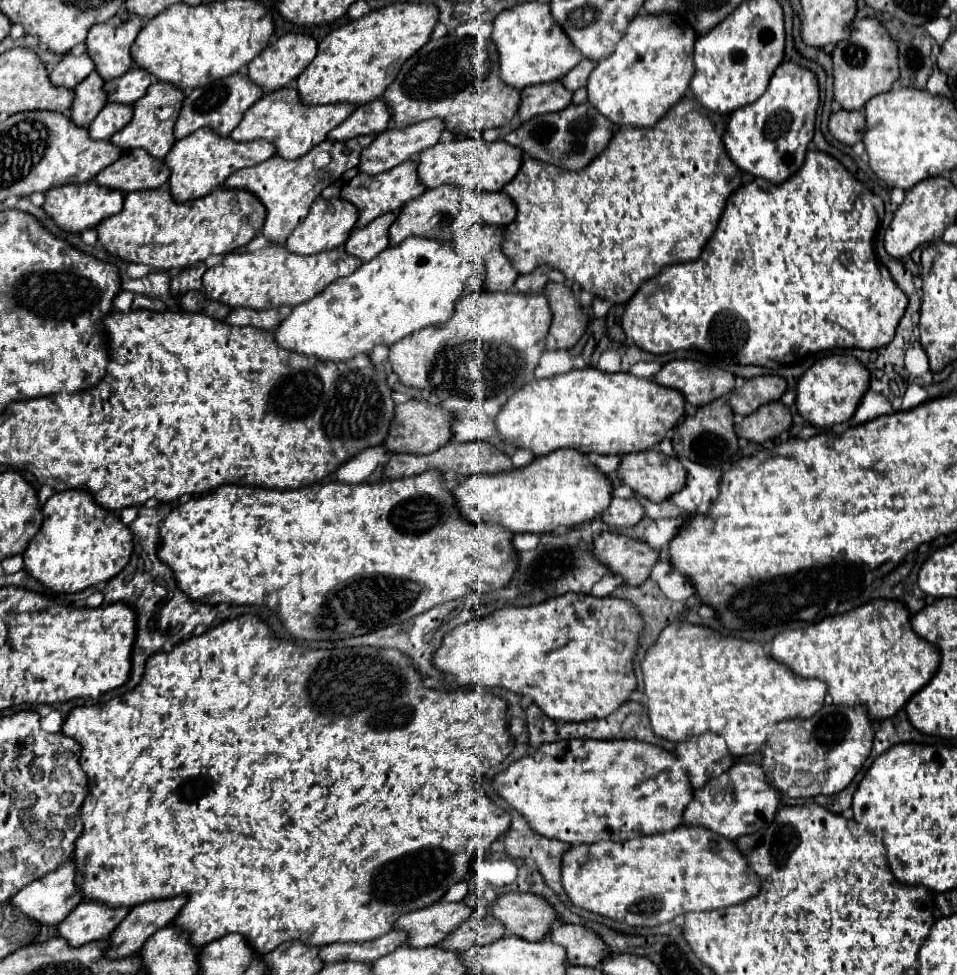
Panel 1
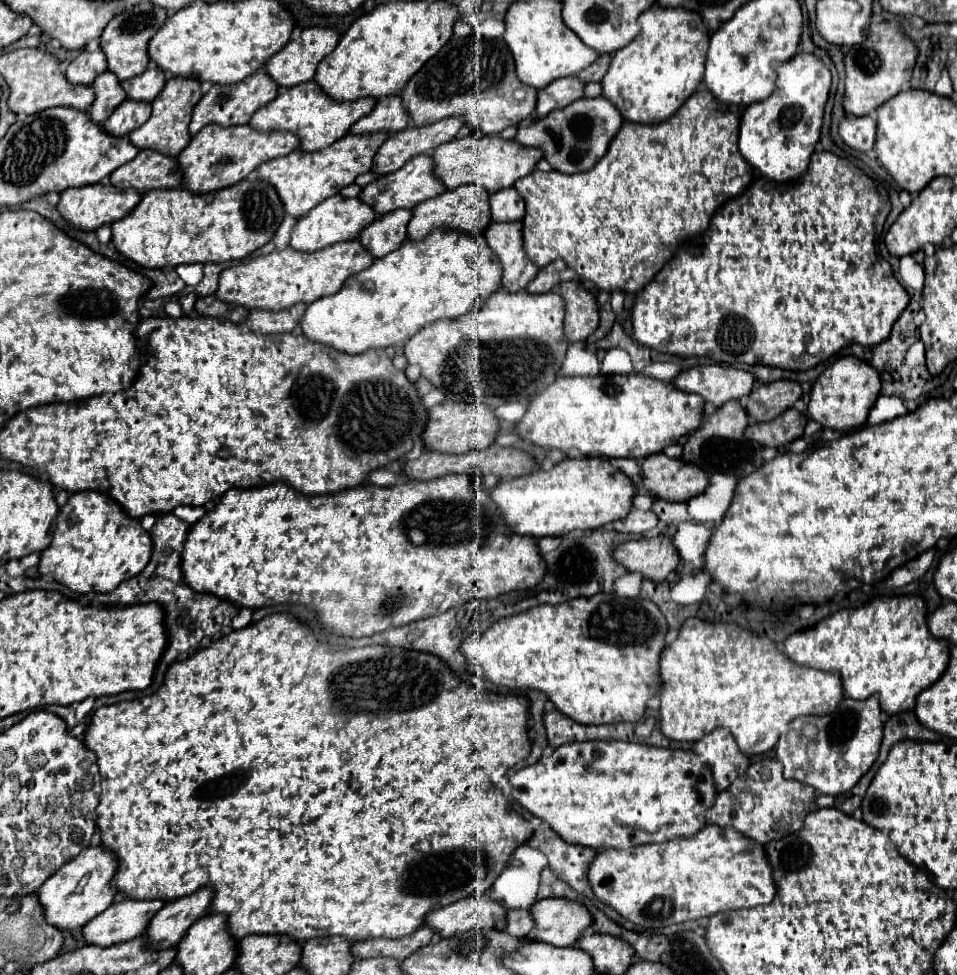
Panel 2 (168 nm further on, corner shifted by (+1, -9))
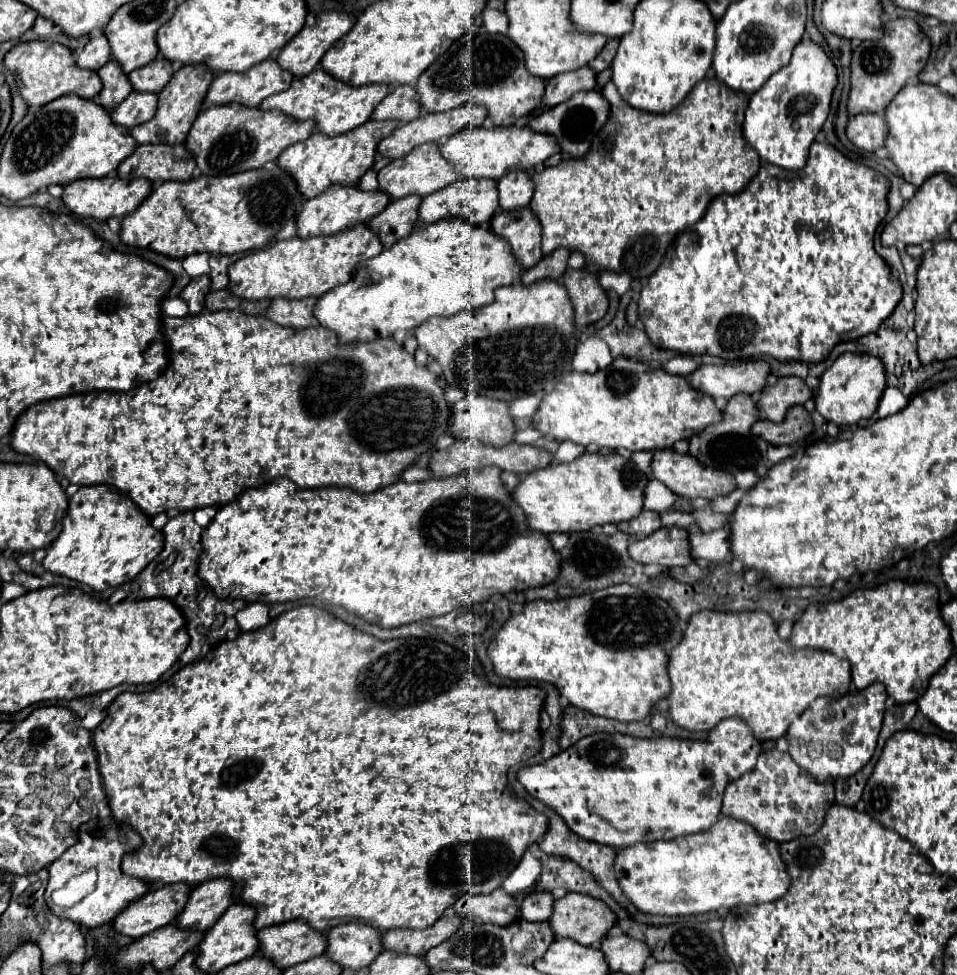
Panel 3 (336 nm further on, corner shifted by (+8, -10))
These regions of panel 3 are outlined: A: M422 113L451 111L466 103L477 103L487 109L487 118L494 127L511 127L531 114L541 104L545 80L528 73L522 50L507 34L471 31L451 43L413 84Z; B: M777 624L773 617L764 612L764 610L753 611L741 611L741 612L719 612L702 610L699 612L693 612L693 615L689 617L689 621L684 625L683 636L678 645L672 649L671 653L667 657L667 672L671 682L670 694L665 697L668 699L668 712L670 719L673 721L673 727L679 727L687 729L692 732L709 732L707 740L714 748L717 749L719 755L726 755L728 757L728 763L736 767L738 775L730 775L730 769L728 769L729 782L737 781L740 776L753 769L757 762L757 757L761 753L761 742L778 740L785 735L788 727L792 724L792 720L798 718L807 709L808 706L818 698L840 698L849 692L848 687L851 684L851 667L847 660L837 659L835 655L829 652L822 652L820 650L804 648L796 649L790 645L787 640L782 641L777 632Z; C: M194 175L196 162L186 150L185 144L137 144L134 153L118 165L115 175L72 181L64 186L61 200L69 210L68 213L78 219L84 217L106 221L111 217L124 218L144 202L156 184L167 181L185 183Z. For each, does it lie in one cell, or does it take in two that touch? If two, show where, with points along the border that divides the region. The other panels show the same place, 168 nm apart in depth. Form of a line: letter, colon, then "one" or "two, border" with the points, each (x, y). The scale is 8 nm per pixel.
A: one
B: two, border (709, 732), (723, 718), (738, 716), (760, 742)
C: two, border (115, 175), (124, 179), (147, 178), (153, 185)

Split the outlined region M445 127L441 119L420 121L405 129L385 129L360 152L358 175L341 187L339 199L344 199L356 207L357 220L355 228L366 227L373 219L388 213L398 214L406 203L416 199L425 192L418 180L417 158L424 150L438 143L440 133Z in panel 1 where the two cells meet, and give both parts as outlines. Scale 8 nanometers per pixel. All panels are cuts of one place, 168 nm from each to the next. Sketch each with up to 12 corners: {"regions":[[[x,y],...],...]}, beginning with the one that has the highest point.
{"regions":[[[437,118],[385,129],[360,152],[358,171],[393,169],[439,142]],[[417,162],[358,173],[339,199],[356,207],[354,227],[398,214],[424,193]]]}

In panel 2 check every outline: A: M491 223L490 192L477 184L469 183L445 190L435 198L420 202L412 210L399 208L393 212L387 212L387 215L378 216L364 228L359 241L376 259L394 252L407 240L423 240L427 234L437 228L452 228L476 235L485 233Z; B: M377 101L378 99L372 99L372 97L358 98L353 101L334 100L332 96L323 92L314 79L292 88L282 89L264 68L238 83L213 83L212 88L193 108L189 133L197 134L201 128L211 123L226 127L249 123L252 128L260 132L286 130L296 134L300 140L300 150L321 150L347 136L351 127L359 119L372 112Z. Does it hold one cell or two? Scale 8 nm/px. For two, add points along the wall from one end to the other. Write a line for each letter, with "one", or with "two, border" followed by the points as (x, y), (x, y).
A: two, border (412, 210), (406, 227), (408, 239)
B: two, border (281, 88), (274, 98), (262, 105), (247, 122)

